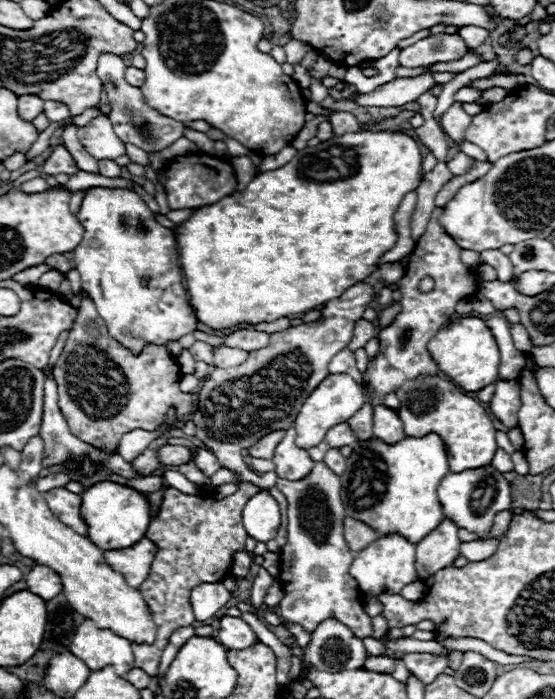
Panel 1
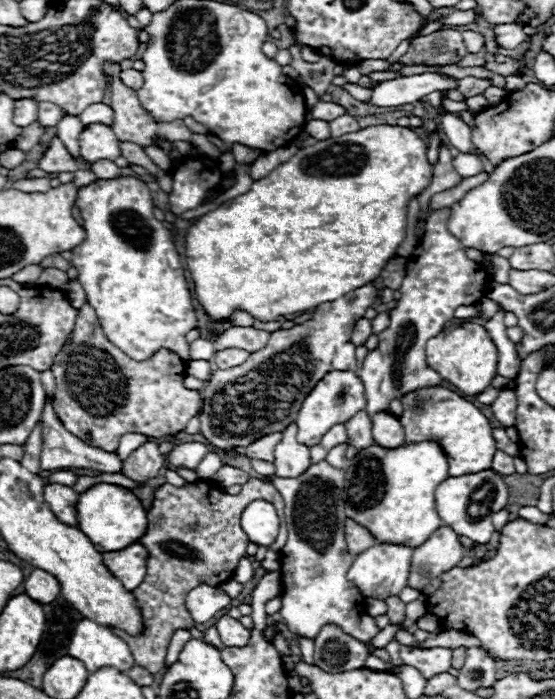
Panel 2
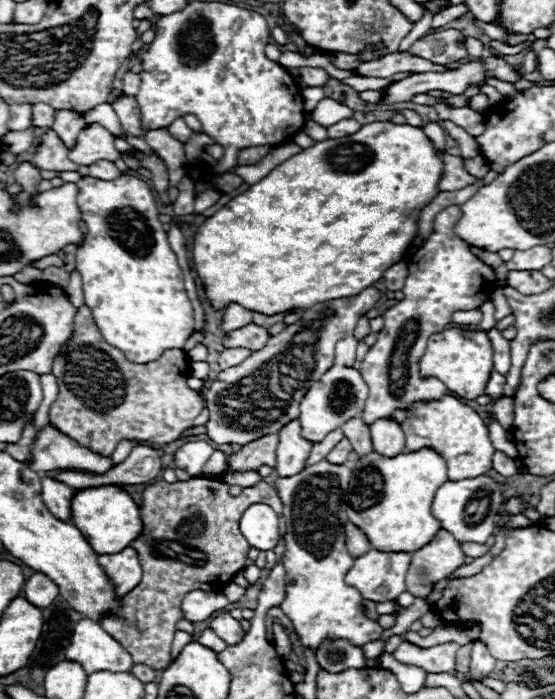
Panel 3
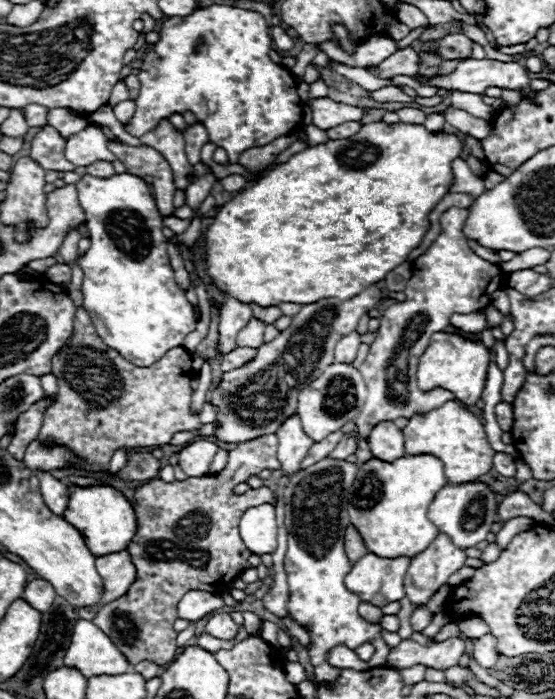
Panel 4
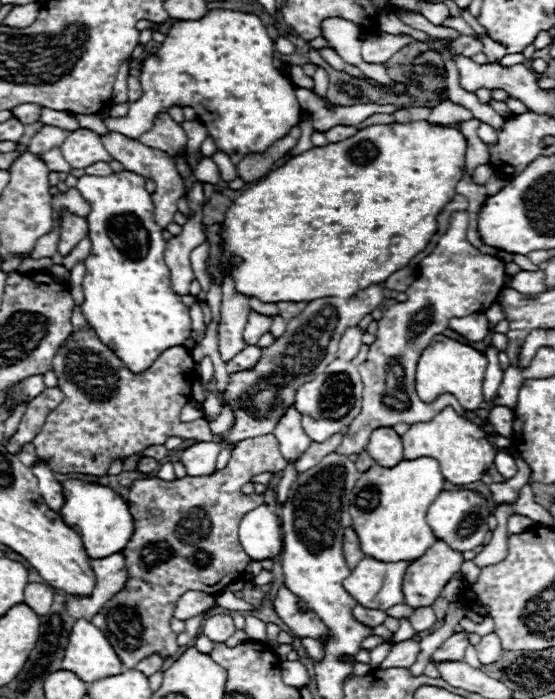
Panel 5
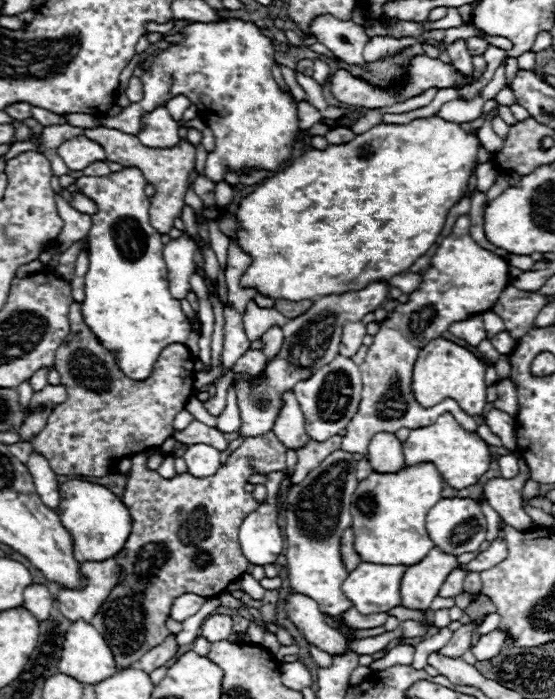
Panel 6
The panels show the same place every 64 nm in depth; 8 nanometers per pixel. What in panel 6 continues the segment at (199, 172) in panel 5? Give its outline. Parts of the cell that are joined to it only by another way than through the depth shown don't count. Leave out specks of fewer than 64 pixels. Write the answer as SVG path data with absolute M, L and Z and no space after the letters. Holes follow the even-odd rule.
M222 18L222 22L192 22L192 24L184 26L184 28L180 28L178 32L180 32L184 38L182 38L178 44L172 44L170 48L162 50L162 52L152 60L152 64L146 68L144 76L140 76L144 94L142 102L136 102L136 104L126 106L120 116L114 116L114 118L112 118L112 116L100 116L100 124L106 126L106 128L122 130L122 132L126 132L126 134L134 134L134 136L136 136L136 134L142 130L142 114L148 114L148 112L154 110L156 106L166 106L166 102L168 102L170 98L178 96L178 94L186 94L186 98L190 98L190 102L192 102L194 106L198 106L200 116L206 120L206 124L208 124L208 128L212 130L214 140L216 140L216 150L208 154L204 166L204 176L206 176L208 180L212 180L212 182L222 181L224 178L224 168L226 168L226 166L230 166L230 168L236 170L236 172L240 172L240 168L244 168L244 166L258 166L258 168L266 168L266 170L276 170L282 162L286 162L286 160L290 158L290 152L292 152L290 142L292 142L292 138L294 138L294 132L298 130L298 110L296 110L294 96L292 96L290 92L282 92L280 86L278 86L278 82L276 82L274 76L272 76L272 70L270 70L272 64L274 64L274 44L272 44L272 40L270 40L268 36L264 36L262 30L260 30L254 22L240 20L240 18Z

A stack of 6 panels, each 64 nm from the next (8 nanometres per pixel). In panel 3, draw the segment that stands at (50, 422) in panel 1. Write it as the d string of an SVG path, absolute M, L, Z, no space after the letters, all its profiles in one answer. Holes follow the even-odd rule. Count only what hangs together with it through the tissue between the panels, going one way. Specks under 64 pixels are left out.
M46 426L36 436L36 442L32 444L32 456L34 472L76 468L104 474L114 468L112 458L102 458L100 454L86 450L84 446L72 442L72 438L68 438L66 434L60 434L60 430L56 430L54 426Z

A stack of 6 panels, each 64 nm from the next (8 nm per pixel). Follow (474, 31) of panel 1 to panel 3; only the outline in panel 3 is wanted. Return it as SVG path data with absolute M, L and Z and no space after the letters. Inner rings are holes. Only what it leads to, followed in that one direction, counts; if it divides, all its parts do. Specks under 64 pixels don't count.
M466 36L465 37L465 45L468 51L468 54L473 57L482 56L482 50L484 50L484 46L482 46L482 42L478 40L478 38L474 38L474 36Z

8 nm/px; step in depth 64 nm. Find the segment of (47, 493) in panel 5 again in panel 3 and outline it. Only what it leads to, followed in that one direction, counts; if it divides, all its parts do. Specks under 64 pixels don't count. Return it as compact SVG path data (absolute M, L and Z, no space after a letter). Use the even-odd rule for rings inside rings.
M48 476L42 478L42 500L56 518L70 522L70 518L72 518L70 504L72 504L74 494L76 494L74 488L66 486L54 478L48 478Z

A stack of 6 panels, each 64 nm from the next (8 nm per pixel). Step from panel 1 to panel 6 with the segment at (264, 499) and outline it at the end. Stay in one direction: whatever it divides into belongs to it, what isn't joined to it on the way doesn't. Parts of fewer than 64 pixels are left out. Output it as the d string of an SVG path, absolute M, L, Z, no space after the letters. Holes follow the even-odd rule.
M268 480L266 482L266 500L264 504L258 506L258 510L250 512L242 520L240 526L240 548L242 554L246 554L250 564L274 564L276 558L284 550L284 538L278 528L278 512L276 512L276 494L280 490L278 480Z

